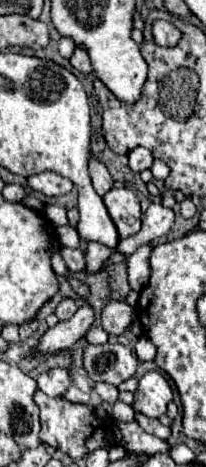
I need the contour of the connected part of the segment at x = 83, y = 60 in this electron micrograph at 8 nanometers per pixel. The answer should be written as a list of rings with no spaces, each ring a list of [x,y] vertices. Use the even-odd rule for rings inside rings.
[[[75,49],[73,57],[71,57],[69,61],[71,61],[71,65],[73,65],[79,73],[85,73],[85,75],[93,73],[93,67],[91,67],[91,61],[89,61],[89,55],[87,55],[83,49]]]

